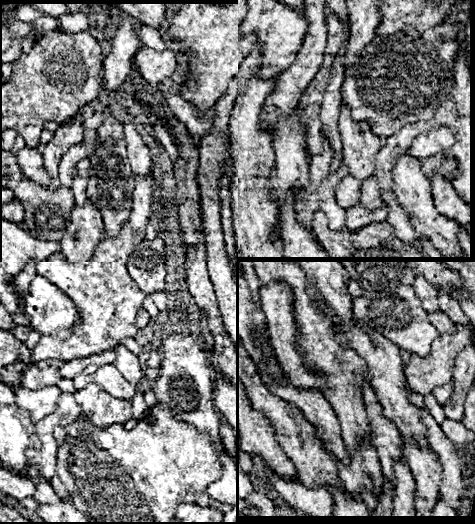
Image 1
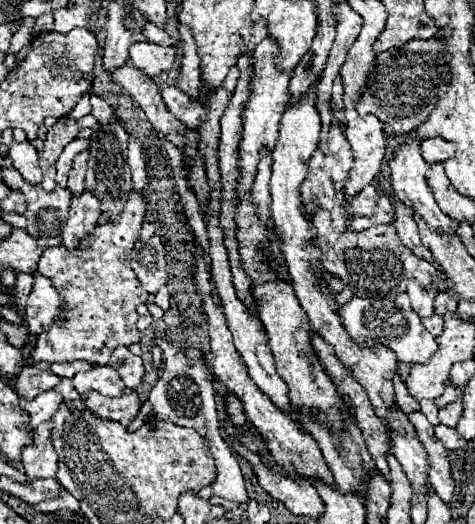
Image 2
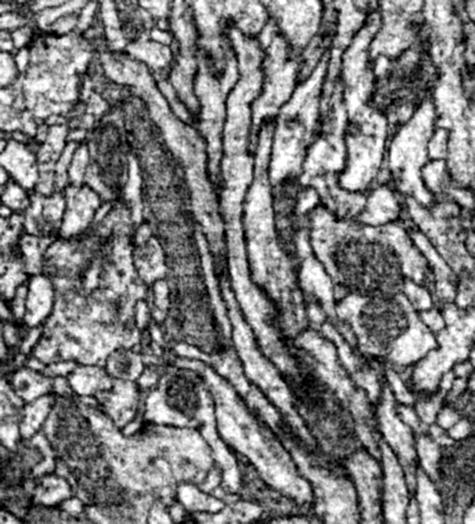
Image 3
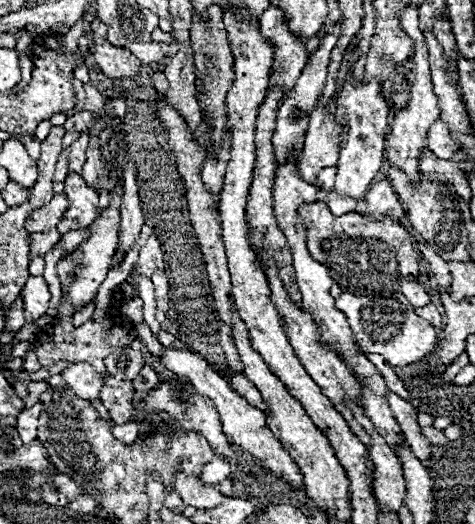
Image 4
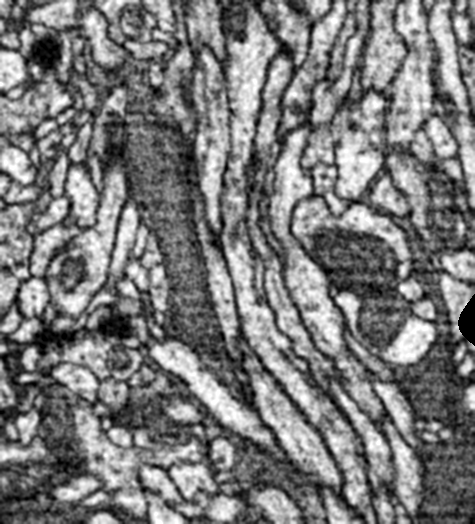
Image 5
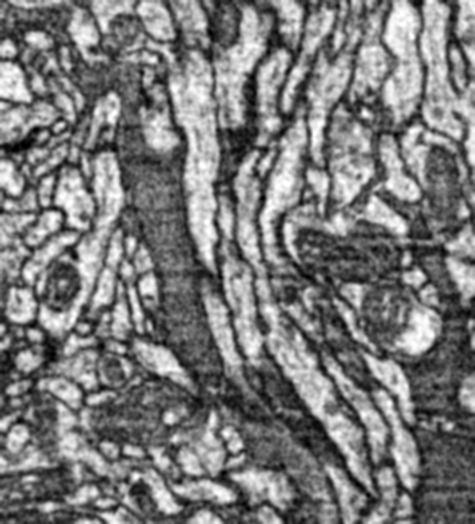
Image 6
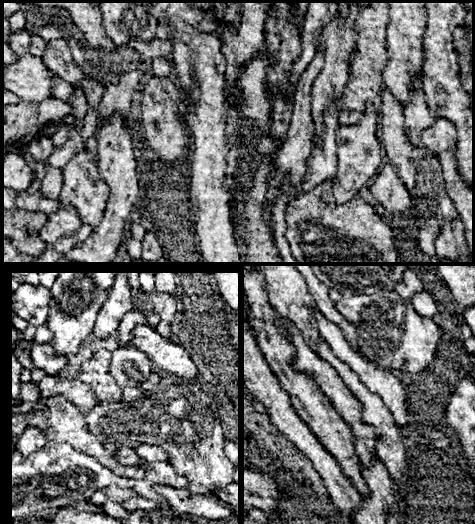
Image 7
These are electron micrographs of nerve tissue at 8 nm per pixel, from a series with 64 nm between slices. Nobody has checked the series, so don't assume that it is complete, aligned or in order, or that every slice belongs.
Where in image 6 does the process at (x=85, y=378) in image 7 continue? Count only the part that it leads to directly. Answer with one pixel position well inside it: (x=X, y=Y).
(x=81, y=369)

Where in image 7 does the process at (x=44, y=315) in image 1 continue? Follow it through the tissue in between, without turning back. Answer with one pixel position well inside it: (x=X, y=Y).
(x=31, y=303)

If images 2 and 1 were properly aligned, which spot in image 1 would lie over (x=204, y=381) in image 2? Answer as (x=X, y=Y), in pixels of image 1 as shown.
(x=202, y=379)

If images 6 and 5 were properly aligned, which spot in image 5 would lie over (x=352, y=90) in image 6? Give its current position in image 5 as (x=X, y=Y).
(x=360, y=80)

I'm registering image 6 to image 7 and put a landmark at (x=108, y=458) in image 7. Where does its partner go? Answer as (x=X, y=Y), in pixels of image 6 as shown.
(x=89, y=457)

